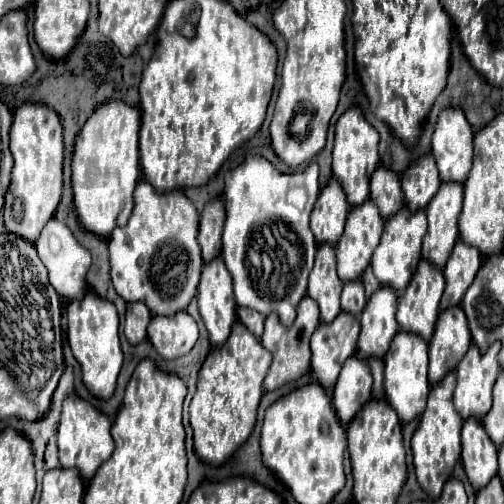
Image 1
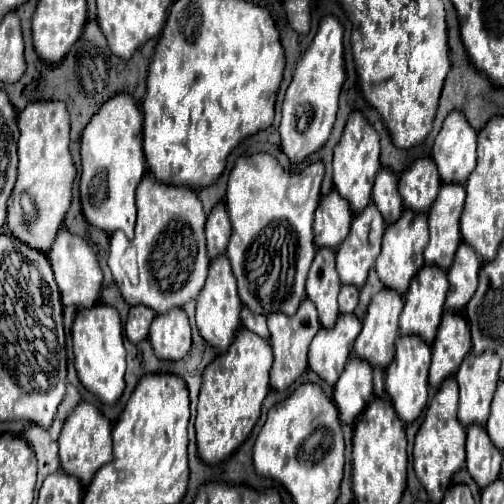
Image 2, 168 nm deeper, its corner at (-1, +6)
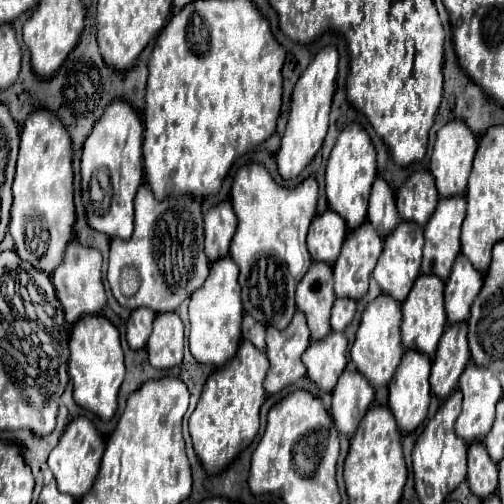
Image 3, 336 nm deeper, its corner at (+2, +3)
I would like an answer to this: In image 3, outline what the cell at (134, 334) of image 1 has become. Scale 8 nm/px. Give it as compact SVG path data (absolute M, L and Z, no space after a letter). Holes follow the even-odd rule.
M140 307L136 311L132 311L126 327L128 327L128 333L126 333L126 339L128 339L128 345L132 349L142 349L152 333L152 321L154 321L156 313L146 309L146 307Z

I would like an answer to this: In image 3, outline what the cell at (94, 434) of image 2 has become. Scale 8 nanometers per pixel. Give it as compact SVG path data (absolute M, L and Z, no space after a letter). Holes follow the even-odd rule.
M84 417L74 419L66 427L64 435L60 437L60 443L52 449L52 453L48 457L48 467L52 469L60 491L68 491L76 499L86 495L98 477L102 453L104 453L104 441L102 441L100 433L94 429L94 425Z

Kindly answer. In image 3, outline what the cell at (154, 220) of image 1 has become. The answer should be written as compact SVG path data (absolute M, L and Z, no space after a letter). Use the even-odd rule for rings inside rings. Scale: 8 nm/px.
M142 185L136 193L136 217L134 217L134 233L128 241L124 239L112 239L110 245L110 261L108 261L108 283L112 287L114 297L118 303L126 309L138 309L138 307L148 307L156 313L166 313L174 311L184 299L188 299L198 287L204 285L208 271L210 271L210 261L204 255L204 221L202 221L202 211L200 211L200 201L194 201L190 195L180 195L172 197L172 201L158 201L148 185ZM122 265L134 265L140 273L140 289L134 297L124 297L120 293L120 269Z

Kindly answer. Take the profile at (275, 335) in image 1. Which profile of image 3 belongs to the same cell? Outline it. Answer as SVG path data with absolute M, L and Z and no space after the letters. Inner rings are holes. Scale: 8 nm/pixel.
M296 311L292 323L284 331L268 327L266 341L266 357L270 361L270 371L266 375L264 389L268 395L274 395L306 375L306 367L300 359L310 345L310 331L304 313Z

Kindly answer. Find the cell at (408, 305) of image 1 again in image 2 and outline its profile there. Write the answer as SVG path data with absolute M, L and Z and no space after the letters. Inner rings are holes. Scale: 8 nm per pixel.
M425 264L415 278L409 284L409 290L405 292L405 308L399 318L399 328L401 334L411 334L423 338L427 344L433 344L437 326L443 314L443 304L445 304L445 294L447 294L447 274L435 264Z

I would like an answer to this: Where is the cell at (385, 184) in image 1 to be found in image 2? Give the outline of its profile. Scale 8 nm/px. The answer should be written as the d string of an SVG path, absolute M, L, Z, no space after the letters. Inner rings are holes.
M387 168L379 170L379 176L375 176L371 198L387 224L393 224L401 216L403 200L397 192L397 176L391 170Z

